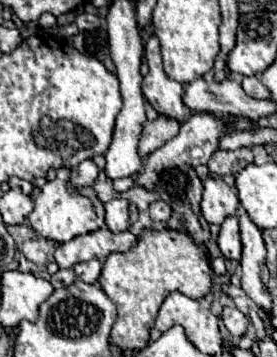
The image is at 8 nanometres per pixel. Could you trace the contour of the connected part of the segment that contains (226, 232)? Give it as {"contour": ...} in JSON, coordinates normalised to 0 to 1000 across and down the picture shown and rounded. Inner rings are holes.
{"contour":[[[848,605],[812,611],[791,644],[783,667],[791,700],[812,723],[827,728],[863,728],[870,723],[870,661],[863,661],[863,616]]]}

